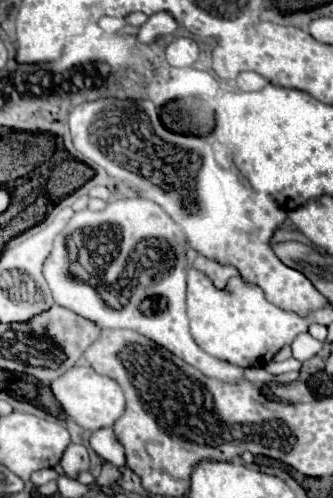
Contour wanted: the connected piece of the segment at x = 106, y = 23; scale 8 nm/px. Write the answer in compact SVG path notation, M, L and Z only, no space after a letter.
M104 16L100 18L100 28L106 30L106 32L118 32L124 28L124 20L118 20L118 18L110 18L110 16Z

